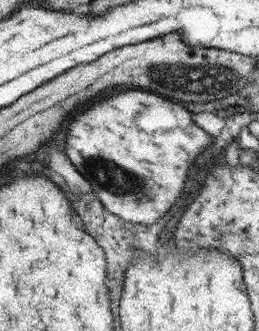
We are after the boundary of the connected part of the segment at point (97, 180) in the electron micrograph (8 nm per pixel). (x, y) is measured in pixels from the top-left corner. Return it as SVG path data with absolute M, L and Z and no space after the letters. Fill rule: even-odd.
M124 90L108 98L98 98L82 110L78 110L76 114L72 114L66 126L64 148L66 156L82 174L82 178L86 178L90 186L94 186L98 200L104 204L108 212L132 224L154 226L180 196L188 168L204 150L208 150L212 142L214 138L208 132L204 132L194 122L194 114L184 110L182 106L172 104L170 100L150 92Z

